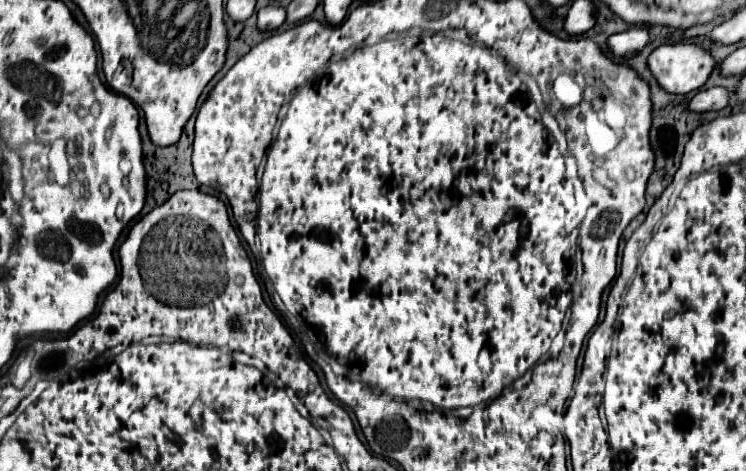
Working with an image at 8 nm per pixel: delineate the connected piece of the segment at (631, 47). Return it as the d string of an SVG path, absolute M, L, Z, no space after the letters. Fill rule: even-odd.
M629 28L625 32L613 34L609 38L609 48L617 58L625 58L629 54L641 52L649 42L649 28Z

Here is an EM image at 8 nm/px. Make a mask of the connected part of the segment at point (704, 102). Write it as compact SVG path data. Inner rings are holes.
M709 88L709 90L701 90L699 94L695 94L695 98L691 100L691 110L695 112L707 112L707 110L721 110L729 104L729 90L725 88Z

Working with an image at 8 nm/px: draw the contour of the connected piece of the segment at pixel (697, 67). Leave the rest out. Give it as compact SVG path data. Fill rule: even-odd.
M661 44L649 56L657 82L671 94L699 90L715 68L715 58L699 44Z

